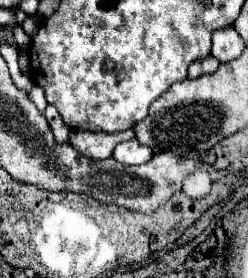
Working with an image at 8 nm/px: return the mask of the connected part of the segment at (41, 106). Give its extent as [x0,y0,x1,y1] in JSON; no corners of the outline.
[28,85,48,113]

